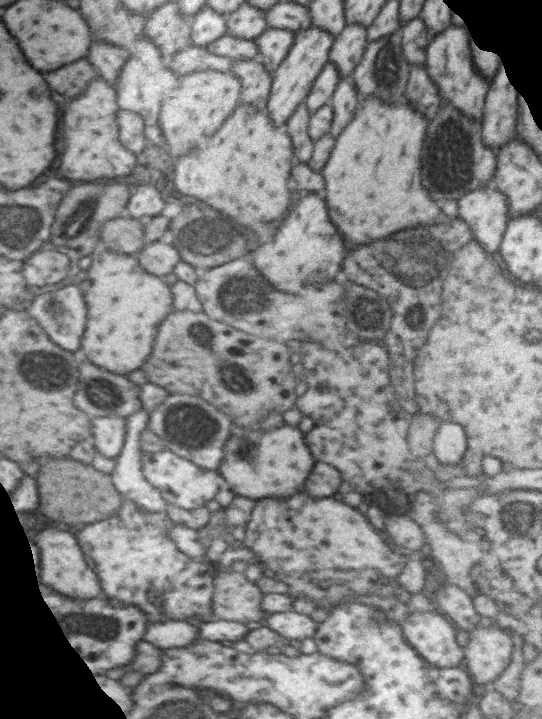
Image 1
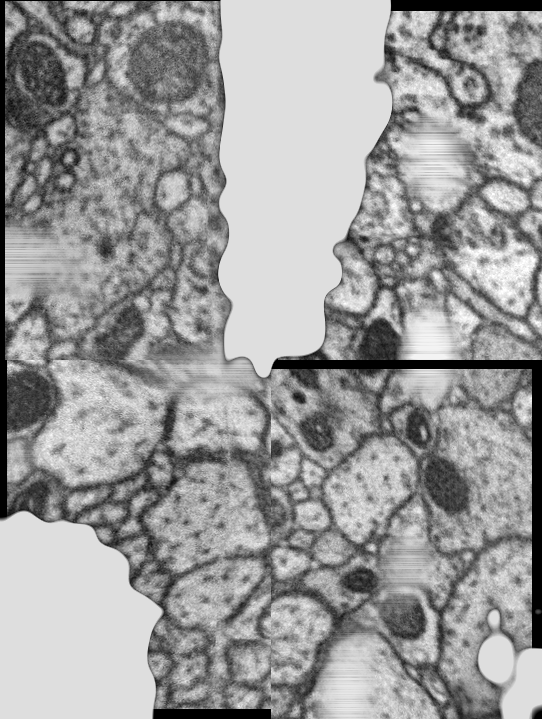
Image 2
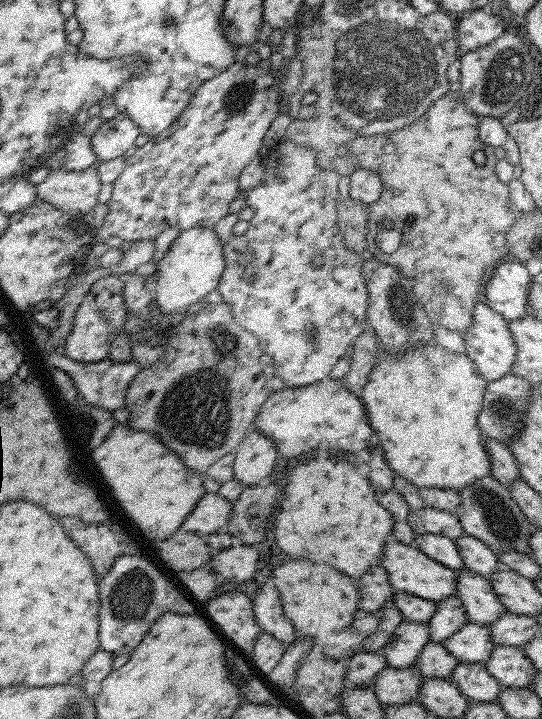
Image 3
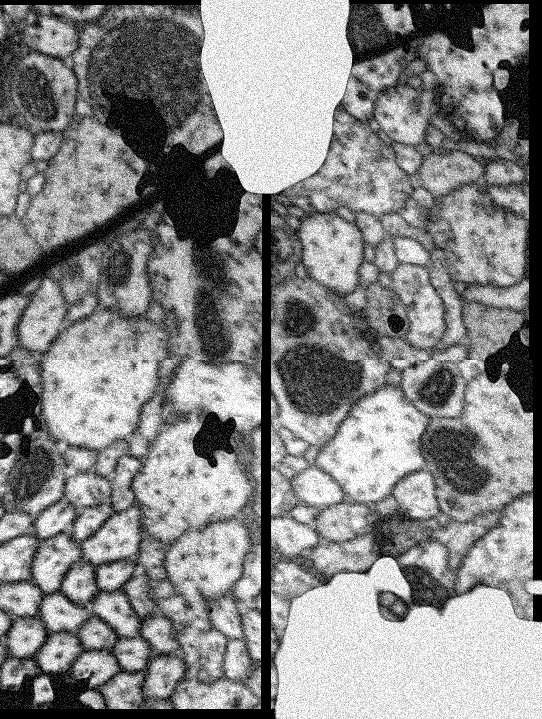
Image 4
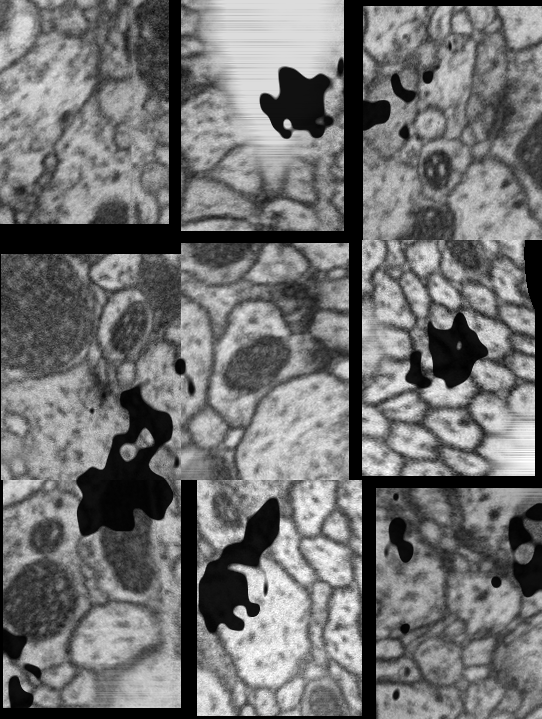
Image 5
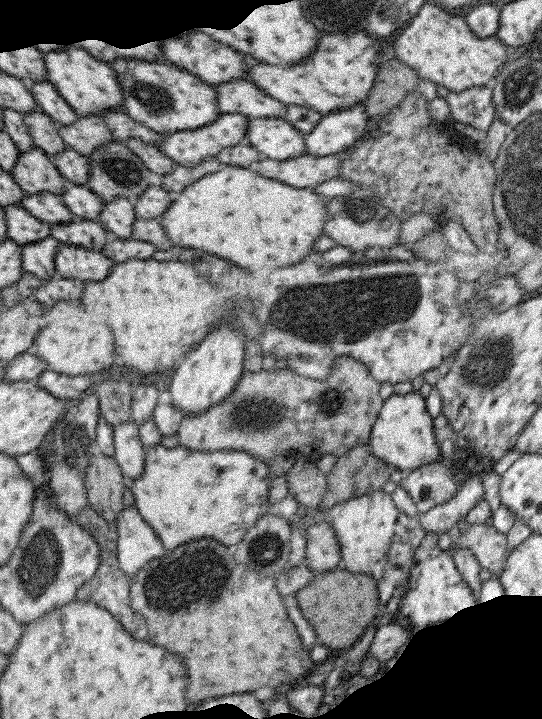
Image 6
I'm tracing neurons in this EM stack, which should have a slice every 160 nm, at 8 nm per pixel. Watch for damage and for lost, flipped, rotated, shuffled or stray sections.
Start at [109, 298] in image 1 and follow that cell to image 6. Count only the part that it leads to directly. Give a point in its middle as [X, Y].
[188, 497]

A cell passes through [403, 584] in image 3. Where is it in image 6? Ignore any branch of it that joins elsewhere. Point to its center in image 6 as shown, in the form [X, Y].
[71, 262]

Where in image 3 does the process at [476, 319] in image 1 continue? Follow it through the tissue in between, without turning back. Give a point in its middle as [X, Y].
[455, 216]

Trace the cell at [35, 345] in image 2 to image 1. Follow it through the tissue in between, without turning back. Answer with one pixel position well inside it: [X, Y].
[484, 210]

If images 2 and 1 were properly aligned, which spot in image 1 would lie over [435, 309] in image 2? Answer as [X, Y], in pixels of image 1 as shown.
[169, 500]

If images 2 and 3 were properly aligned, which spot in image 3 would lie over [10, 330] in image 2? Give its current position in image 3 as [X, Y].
[524, 336]

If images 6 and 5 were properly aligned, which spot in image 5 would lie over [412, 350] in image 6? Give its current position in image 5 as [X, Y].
[53, 209]

